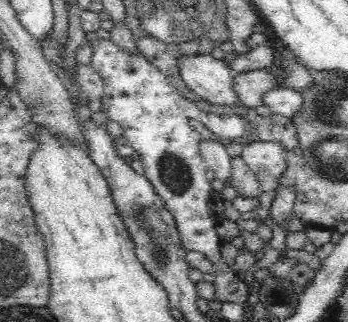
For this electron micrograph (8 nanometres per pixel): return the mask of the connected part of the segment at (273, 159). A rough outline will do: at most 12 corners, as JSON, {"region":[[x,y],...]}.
{"region":[[253,142],[240,154],[262,186],[244,219],[269,217],[275,180],[285,170],[279,142]]}

